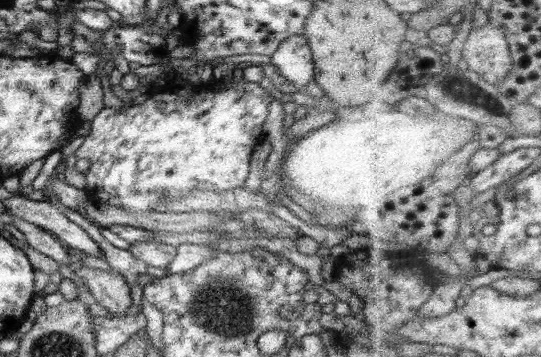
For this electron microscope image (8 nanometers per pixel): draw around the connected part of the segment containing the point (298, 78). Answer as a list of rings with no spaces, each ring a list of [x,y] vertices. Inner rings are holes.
[[[293,34],[279,44],[271,55],[271,64],[277,67],[279,74],[304,90],[315,76],[312,52],[305,36]]]

